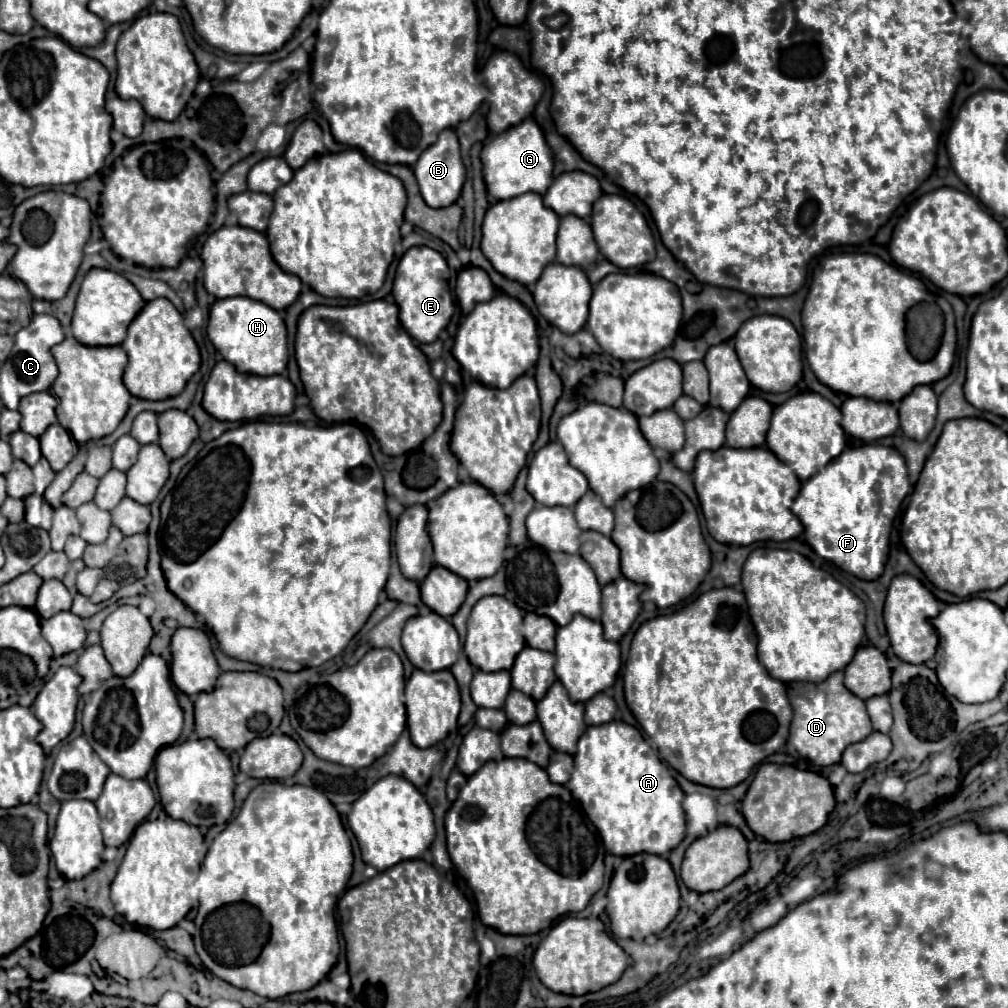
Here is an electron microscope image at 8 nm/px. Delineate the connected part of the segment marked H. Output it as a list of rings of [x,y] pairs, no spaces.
[[[245,296],[223,298],[211,306],[207,336],[221,356],[239,372],[259,376],[283,374],[287,368],[287,328],[279,312],[271,306]]]

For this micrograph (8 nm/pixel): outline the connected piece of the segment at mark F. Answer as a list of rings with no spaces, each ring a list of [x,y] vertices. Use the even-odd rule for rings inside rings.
[[[861,444],[845,448],[839,458],[831,460],[831,464],[823,468],[823,472],[805,480],[791,512],[803,522],[805,541],[817,552],[817,556],[837,564],[841,570],[861,580],[877,580],[883,574],[889,556],[889,534],[894,528],[902,528],[904,510],[901,506],[913,488],[914,482],[909,480],[905,458],[895,448],[883,444]],[[881,476],[885,476],[887,482],[883,482]]]

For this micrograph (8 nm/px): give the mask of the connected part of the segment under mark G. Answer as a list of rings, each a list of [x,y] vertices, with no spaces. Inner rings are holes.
[[[525,118],[515,128],[507,128],[507,132],[501,132],[495,138],[487,140],[481,148],[481,162],[483,162],[483,178],[491,200],[507,200],[527,192],[537,194],[547,192],[553,180],[555,156],[539,124],[533,118]]]

